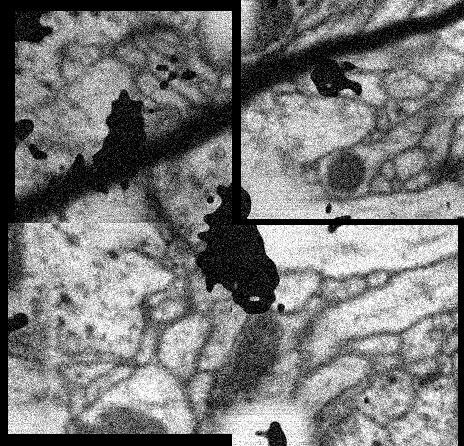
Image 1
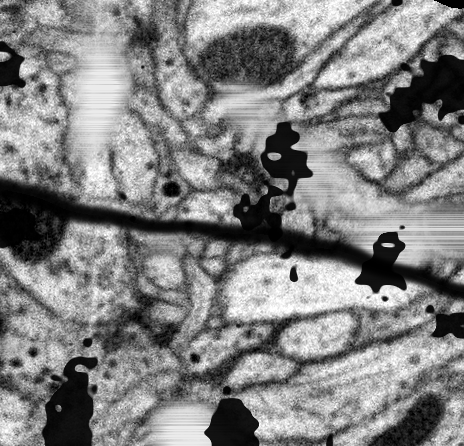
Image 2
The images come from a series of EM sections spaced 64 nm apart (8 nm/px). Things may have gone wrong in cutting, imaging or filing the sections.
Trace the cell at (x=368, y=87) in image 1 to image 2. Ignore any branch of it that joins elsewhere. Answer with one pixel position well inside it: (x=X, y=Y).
(x=377, y=163)

